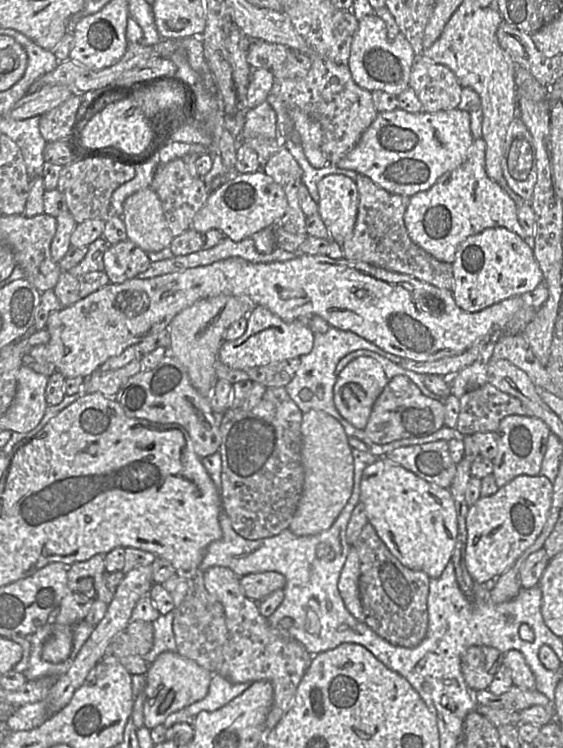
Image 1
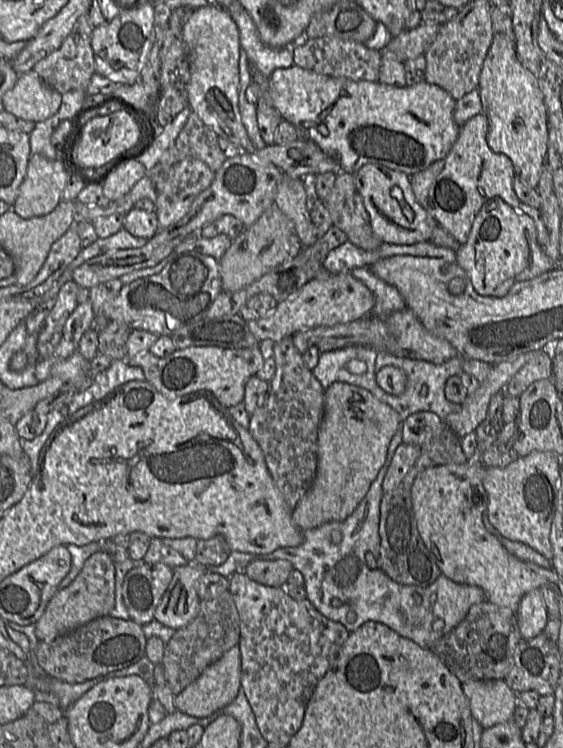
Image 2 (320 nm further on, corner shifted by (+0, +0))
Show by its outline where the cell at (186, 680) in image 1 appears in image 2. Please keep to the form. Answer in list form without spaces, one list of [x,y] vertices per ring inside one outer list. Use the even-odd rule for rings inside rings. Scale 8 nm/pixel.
[[[237,645],[229,649],[221,658],[211,664],[200,677],[188,685],[174,698],[177,711],[196,718],[206,718],[231,704],[241,688],[241,654]]]

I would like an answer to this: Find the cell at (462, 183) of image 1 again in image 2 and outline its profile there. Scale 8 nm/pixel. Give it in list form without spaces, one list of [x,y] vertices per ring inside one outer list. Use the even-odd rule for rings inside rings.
[[[481,112],[460,126],[458,137],[448,155],[435,161],[425,170],[411,177],[411,186],[417,202],[448,231],[460,244],[466,242],[475,216],[483,204],[500,197],[508,205],[523,212],[513,181],[515,170],[512,161],[502,153],[491,150],[487,142],[489,122]]]

